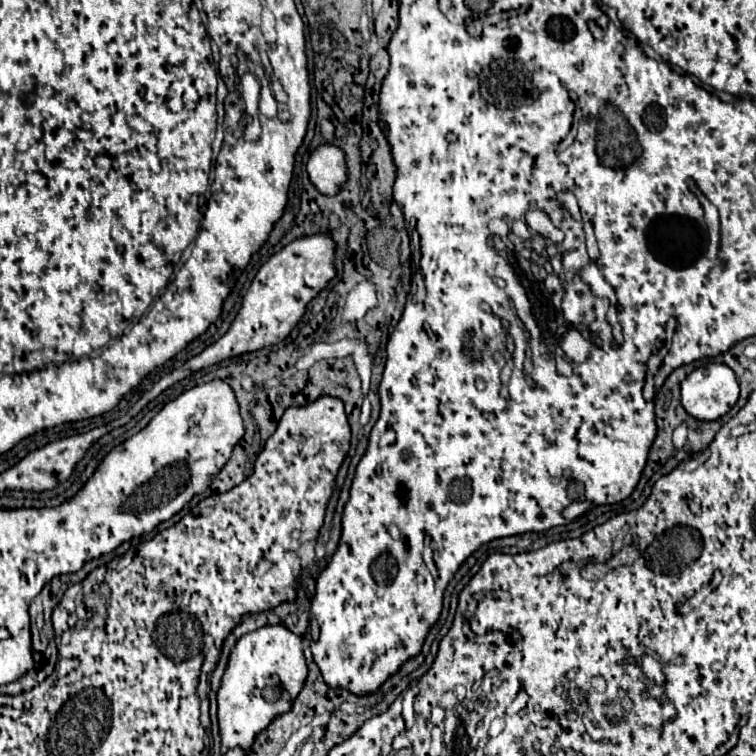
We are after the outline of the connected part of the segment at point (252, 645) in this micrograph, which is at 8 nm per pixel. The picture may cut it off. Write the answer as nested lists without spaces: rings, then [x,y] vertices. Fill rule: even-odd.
[[[266,625],[242,635],[230,653],[218,689],[222,753],[226,753],[230,747],[242,747],[244,751],[248,751],[254,743],[256,733],[266,729],[274,717],[286,713],[292,707],[292,701],[304,687],[306,673],[308,669],[300,637],[290,629],[284,629],[282,625]],[[274,675],[280,677],[280,685],[276,685]],[[282,691],[288,691],[290,697],[280,697]]]

